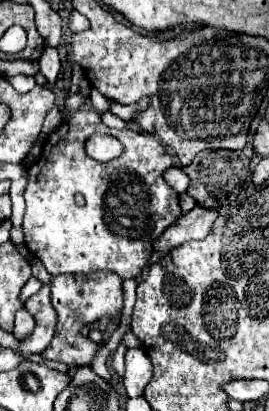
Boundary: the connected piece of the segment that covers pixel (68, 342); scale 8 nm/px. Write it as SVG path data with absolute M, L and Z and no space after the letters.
M32 260L32 276L38 278L42 284L48 284L50 286L50 296L52 296L52 306L54 310L58 312L58 324L56 324L56 334L50 342L50 346L40 354L42 358L46 360L58 360L58 362L64 362L68 366L80 366L80 364L90 364L92 362L92 356L96 352L96 348L100 348L100 344L96 346L90 338L82 338L80 334L80 328L90 324L90 322L96 322L96 320L102 320L102 318L116 318L122 308L124 308L124 298L122 298L122 278L114 272L108 272L108 270L100 270L100 272L88 272L88 274L58 274L58 276L52 276L46 272L44 264L40 260Z

